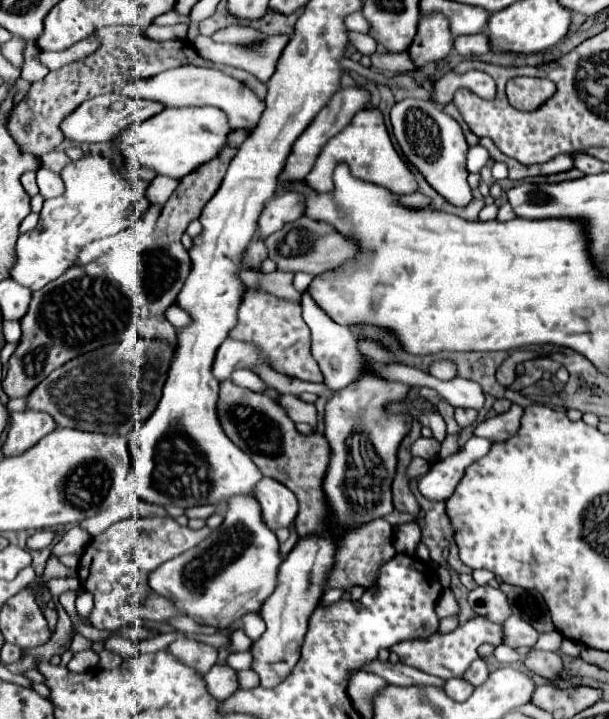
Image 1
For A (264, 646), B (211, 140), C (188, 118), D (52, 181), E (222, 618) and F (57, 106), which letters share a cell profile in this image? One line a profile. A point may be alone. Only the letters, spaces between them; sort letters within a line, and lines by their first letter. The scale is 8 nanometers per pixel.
A
B C
D
E
F

